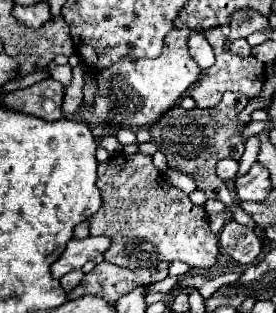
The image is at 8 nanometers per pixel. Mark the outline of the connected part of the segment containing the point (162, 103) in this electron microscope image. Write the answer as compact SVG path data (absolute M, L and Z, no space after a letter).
M174 29L166 35L166 45L156 59L124 59L96 75L98 91L94 111L80 109L80 115L88 123L124 123L124 125L154 125L168 109L172 109L182 95L200 79L200 67L188 51L188 29Z

